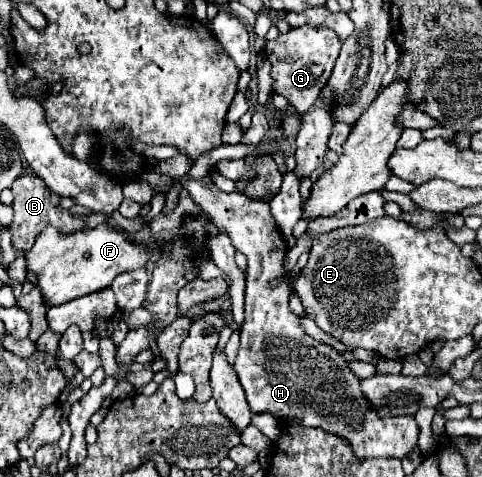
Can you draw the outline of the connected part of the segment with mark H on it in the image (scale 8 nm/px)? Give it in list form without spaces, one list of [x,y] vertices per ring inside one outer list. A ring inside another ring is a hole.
[[[174,176],[174,180],[180,182],[182,188],[186,188],[186,190],[190,192],[192,200],[212,218],[212,222],[214,222],[218,228],[224,228],[224,230],[228,232],[228,236],[230,236],[234,248],[236,248],[238,252],[242,252],[242,254],[248,258],[246,302],[244,302],[244,314],[246,314],[246,316],[244,316],[244,324],[242,324],[242,330],[240,330],[240,350],[238,350],[238,356],[236,356],[236,362],[234,362],[234,370],[238,372],[238,378],[240,378],[242,388],[244,388],[244,392],[246,392],[246,398],[248,398],[248,404],[250,404],[250,408],[252,408],[252,414],[268,412],[268,414],[272,414],[276,420],[286,420],[286,422],[298,420],[298,424],[302,424],[302,426],[312,426],[312,428],[320,428],[320,430],[324,430],[324,432],[328,432],[328,434],[336,434],[336,436],[340,436],[340,438],[352,448],[352,452],[354,452],[356,458],[404,458],[406,454],[410,454],[410,452],[414,450],[414,446],[416,446],[416,442],[418,442],[418,434],[420,434],[420,428],[418,428],[414,416],[402,416],[402,418],[400,418],[400,416],[386,416],[386,418],[384,418],[384,416],[380,416],[376,410],[370,410],[372,404],[366,400],[366,396],[364,396],[364,392],[362,392],[362,388],[360,388],[360,378],[348,368],[348,362],[344,360],[344,356],[342,356],[340,352],[338,352],[338,356],[334,356],[334,348],[332,348],[332,346],[326,346],[326,344],[322,344],[322,342],[316,342],[312,336],[308,336],[308,334],[304,332],[302,324],[300,324],[300,318],[298,318],[296,314],[290,312],[290,308],[288,308],[288,296],[290,296],[290,286],[288,286],[288,282],[280,282],[278,288],[270,288],[270,282],[272,282],[272,280],[284,276],[282,262],[284,262],[284,256],[286,256],[286,242],[284,242],[282,234],[278,232],[278,228],[276,228],[276,224],[274,224],[274,218],[272,218],[272,214],[270,214],[268,202],[252,200],[252,198],[248,198],[246,194],[240,194],[240,192],[230,192],[230,194],[226,194],[226,192],[222,192],[220,188],[216,188],[208,176],[202,178],[202,180],[190,180],[188,176]]]

